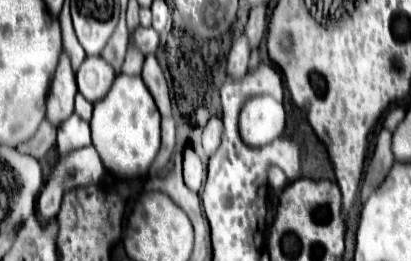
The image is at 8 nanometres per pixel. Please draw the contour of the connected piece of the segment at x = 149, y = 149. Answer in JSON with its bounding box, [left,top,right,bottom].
[90,74,160,178]

